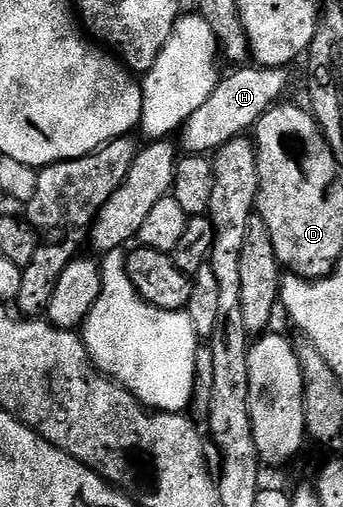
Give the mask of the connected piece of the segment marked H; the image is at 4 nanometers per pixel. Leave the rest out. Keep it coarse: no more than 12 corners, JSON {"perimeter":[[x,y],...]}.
{"perimeter":[[239,67],[189,115],[182,152],[211,155],[280,104],[286,68]]}

